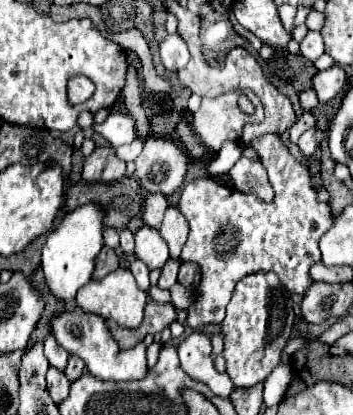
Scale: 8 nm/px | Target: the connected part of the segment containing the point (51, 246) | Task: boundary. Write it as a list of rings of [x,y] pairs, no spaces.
[[[85,204],[65,214],[59,228],[55,228],[47,236],[41,264],[45,272],[45,282],[51,288],[51,292],[65,304],[73,302],[77,290],[91,280],[91,274],[95,270],[95,256],[103,248],[101,232],[103,232],[103,210],[97,204]]]

